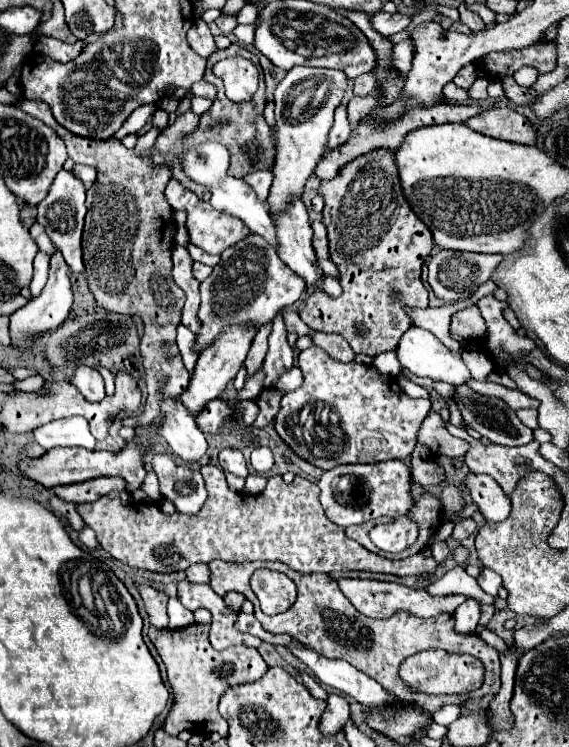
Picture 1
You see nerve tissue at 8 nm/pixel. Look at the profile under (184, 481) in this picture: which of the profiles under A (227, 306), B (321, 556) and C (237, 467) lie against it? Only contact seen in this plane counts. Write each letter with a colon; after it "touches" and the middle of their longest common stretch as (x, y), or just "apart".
A: apart
B: touches (203, 502)
C: apart

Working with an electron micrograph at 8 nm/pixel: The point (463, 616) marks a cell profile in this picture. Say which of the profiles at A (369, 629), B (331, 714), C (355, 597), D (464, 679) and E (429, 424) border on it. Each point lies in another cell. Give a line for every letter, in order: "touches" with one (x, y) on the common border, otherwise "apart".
A: touches (457, 632)
B: apart
C: touches (460, 603)
D: apart
E: apart

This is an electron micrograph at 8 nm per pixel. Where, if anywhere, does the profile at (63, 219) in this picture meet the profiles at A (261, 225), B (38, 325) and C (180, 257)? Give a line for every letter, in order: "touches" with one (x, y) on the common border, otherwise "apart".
A: apart
B: touches (63, 258)
C: apart

